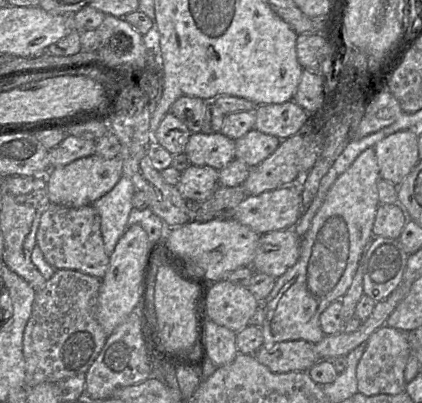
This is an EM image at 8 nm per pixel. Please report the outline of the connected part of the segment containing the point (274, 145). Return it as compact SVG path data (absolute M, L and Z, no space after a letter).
M254 128L235 140L235 159L249 167L255 167L267 159L280 145L277 137L264 134Z

